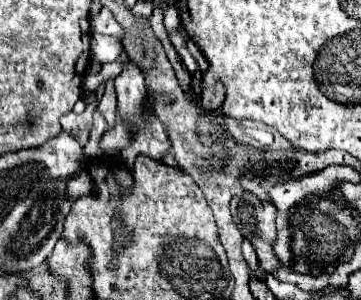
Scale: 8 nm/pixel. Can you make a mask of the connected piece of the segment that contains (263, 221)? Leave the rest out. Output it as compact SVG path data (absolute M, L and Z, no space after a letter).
M245 191L243 199L233 199L231 215L233 215L233 221L239 227L241 235L253 243L261 269L265 273L277 271L281 267L281 261L277 259L277 255L273 251L273 243L277 239L275 205L263 203L259 199L255 199L253 193Z

